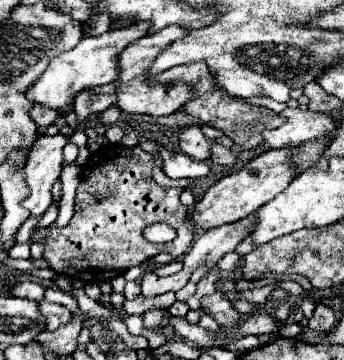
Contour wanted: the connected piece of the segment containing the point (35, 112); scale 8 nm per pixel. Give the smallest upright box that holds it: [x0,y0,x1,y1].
[30,104,60,126]

